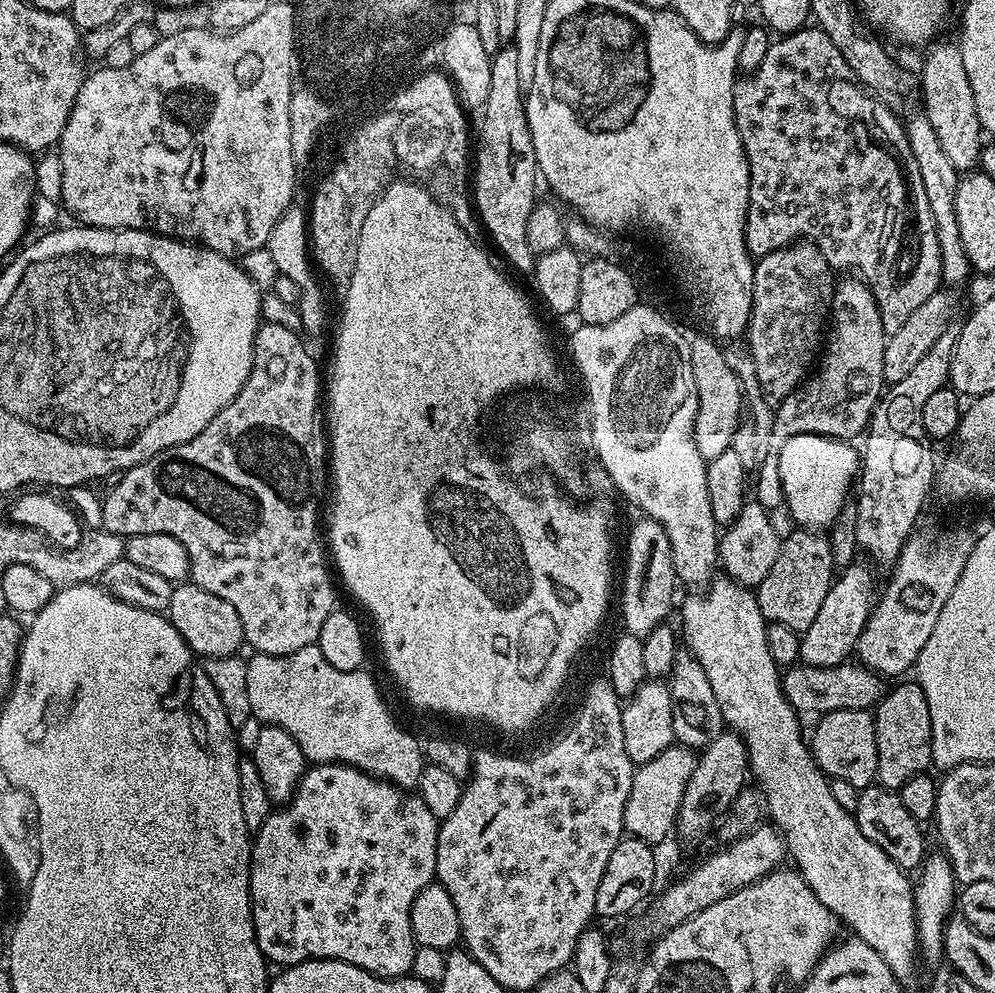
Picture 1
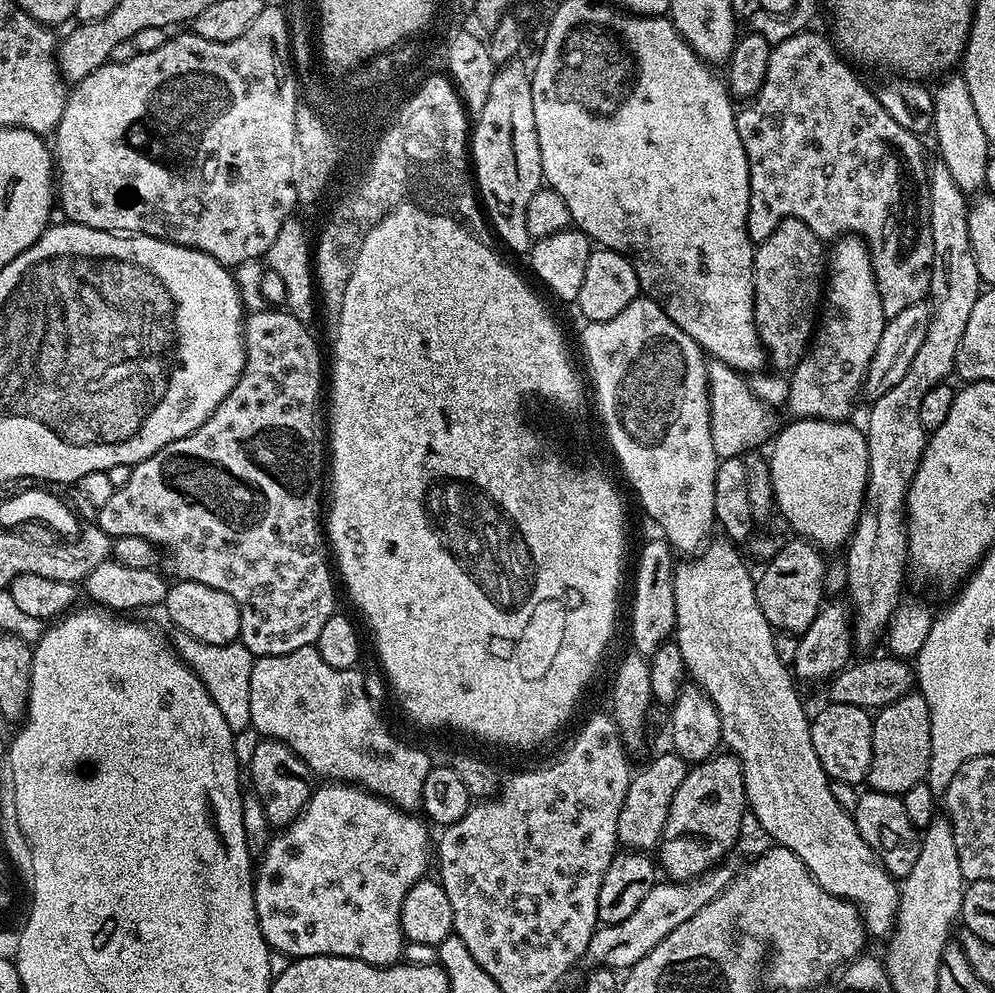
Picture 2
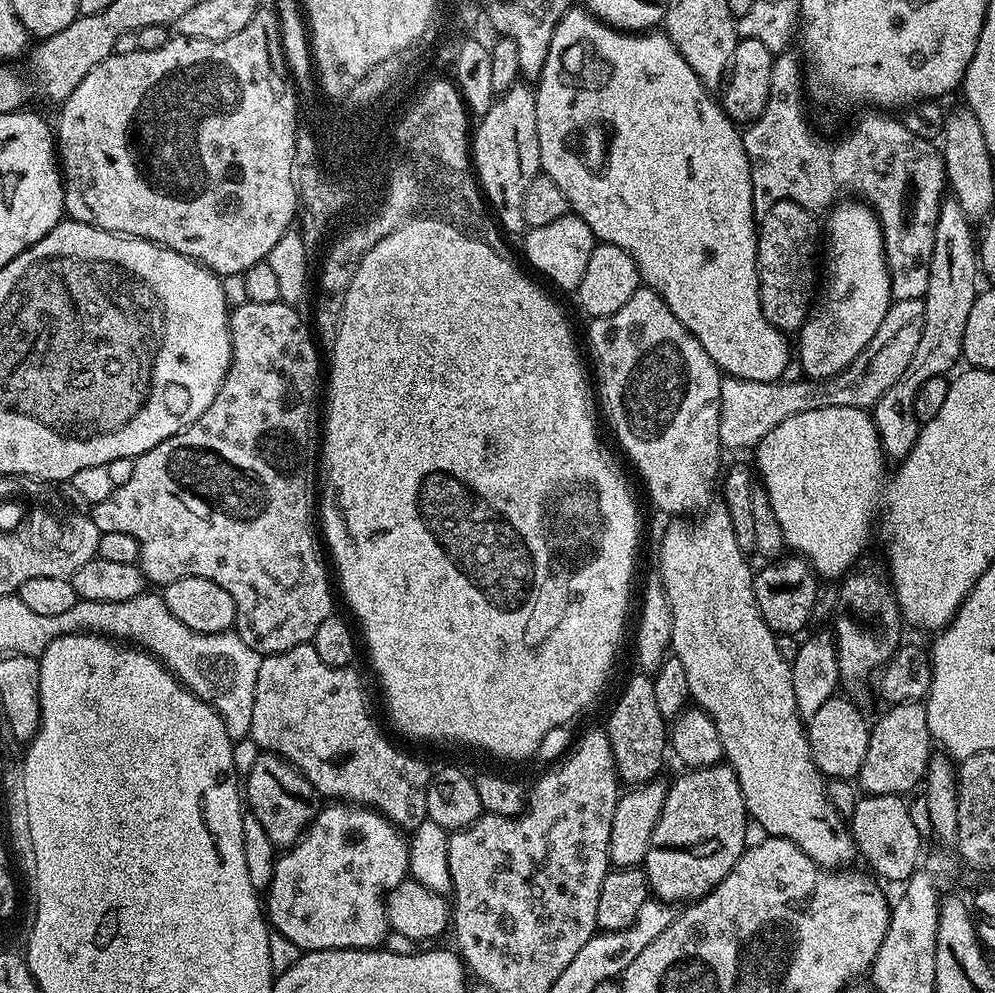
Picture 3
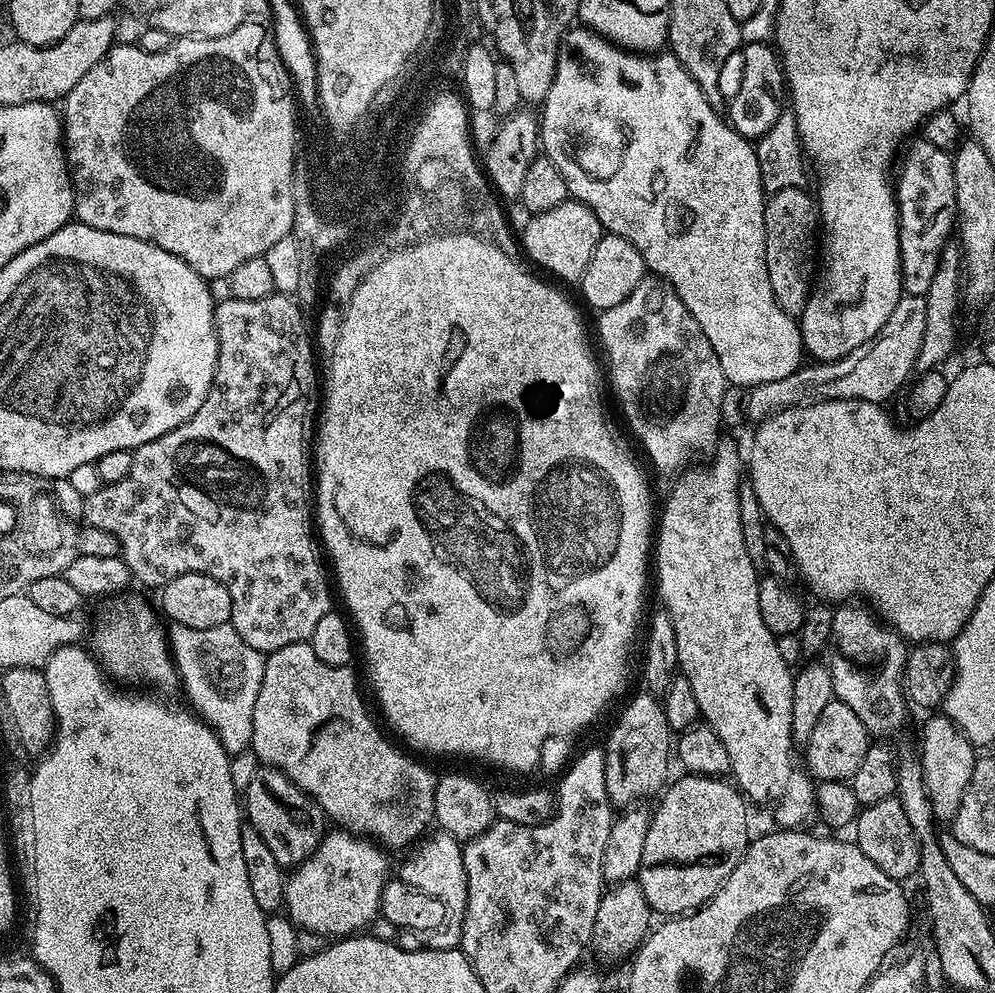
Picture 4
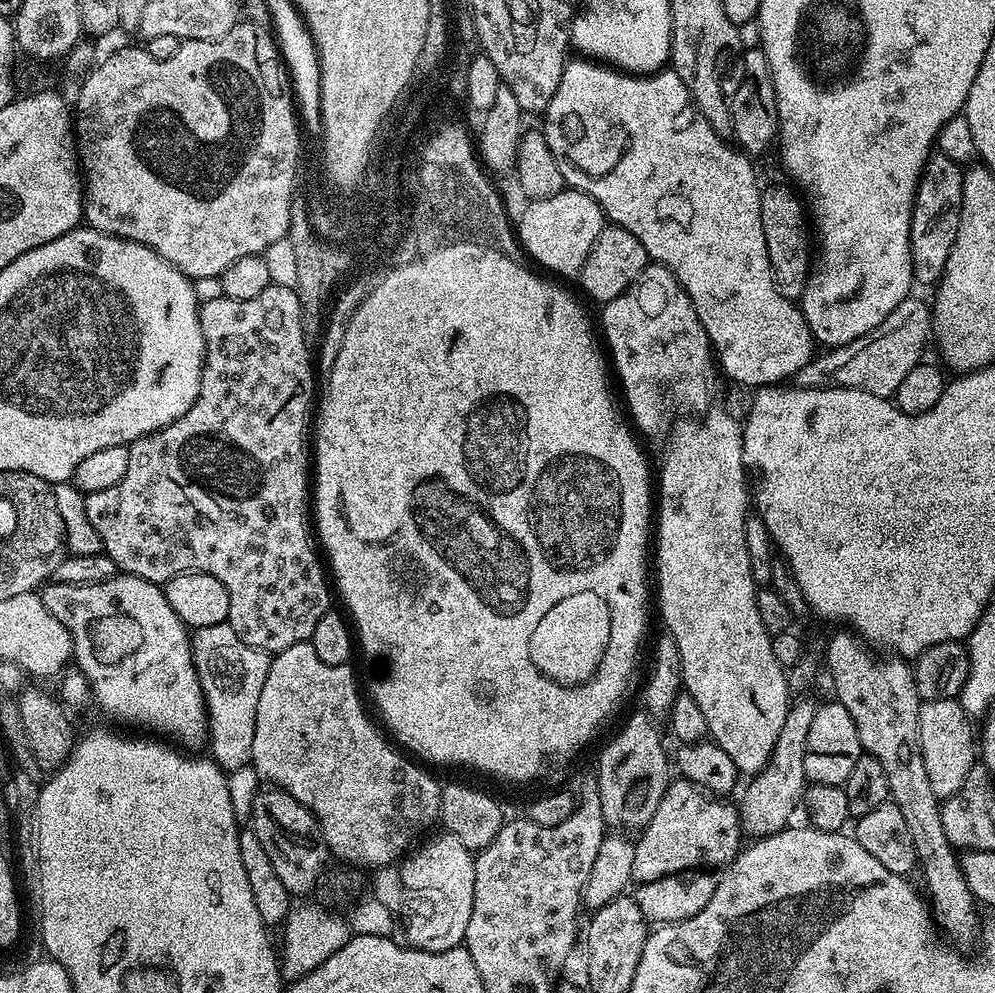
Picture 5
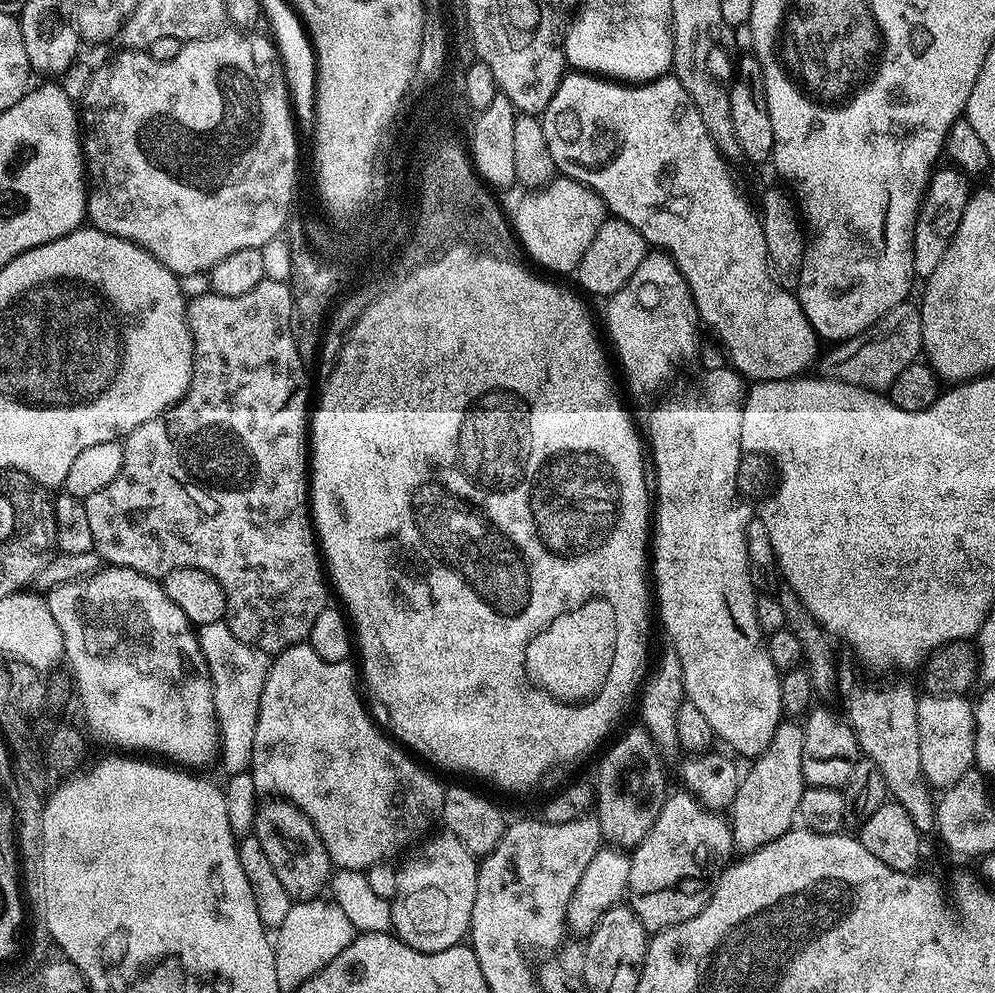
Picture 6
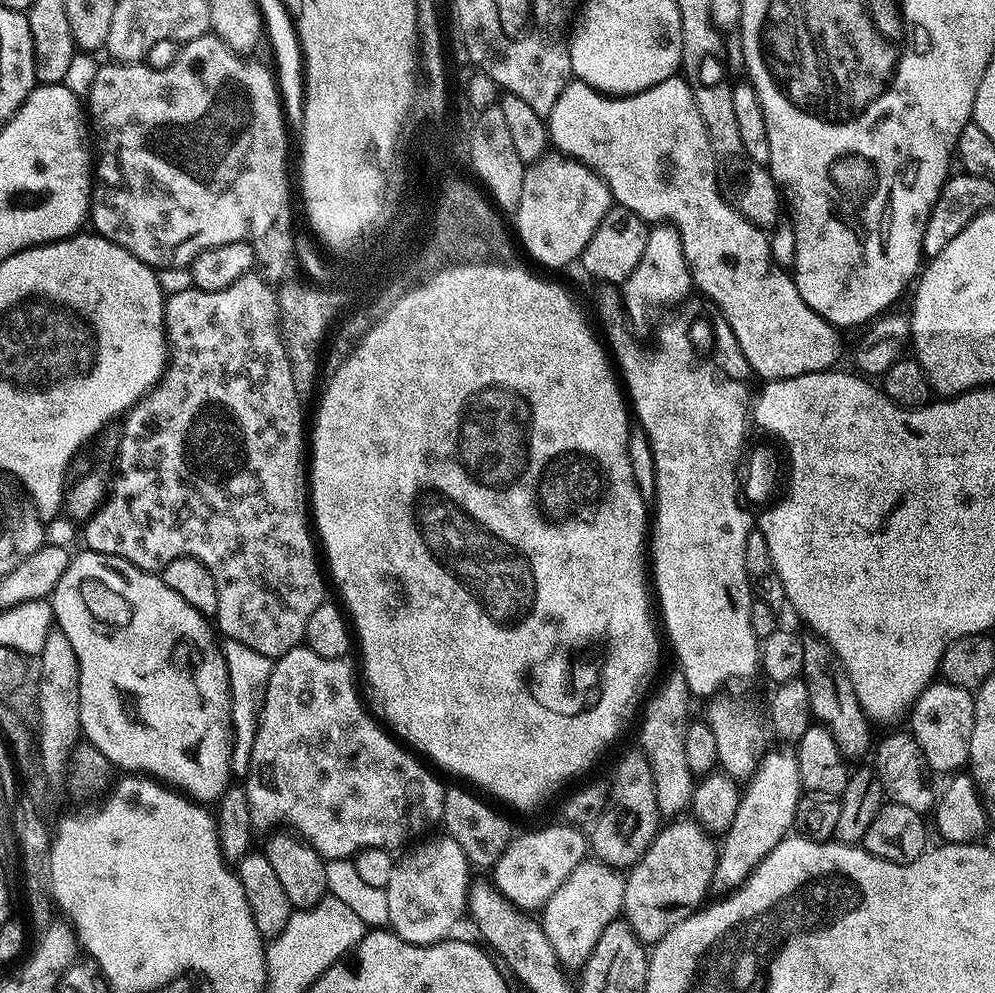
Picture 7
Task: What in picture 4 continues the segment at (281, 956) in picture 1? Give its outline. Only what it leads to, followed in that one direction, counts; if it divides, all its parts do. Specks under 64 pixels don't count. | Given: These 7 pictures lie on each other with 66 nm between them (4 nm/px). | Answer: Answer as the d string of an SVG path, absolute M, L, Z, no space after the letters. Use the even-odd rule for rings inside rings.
M329 831L320 839L320 844L312 851L312 856L287 873L284 881L283 911L288 911L289 918L298 927L304 928L300 930L317 938L343 938L363 933L378 916L382 890L390 878L387 855L389 853L371 839L358 836L354 832Z

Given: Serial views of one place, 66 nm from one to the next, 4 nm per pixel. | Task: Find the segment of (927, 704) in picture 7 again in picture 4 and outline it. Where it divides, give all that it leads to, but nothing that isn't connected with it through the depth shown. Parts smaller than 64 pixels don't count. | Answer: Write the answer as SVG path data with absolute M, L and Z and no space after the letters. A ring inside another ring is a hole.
M943 714L932 716L924 724L924 733L920 736L920 752L918 759L924 771L926 794L930 798L930 806L937 821L951 822L958 814L958 806L962 803L962 794L966 794L966 782L970 782L970 770L978 759L974 745L956 729L954 722Z

